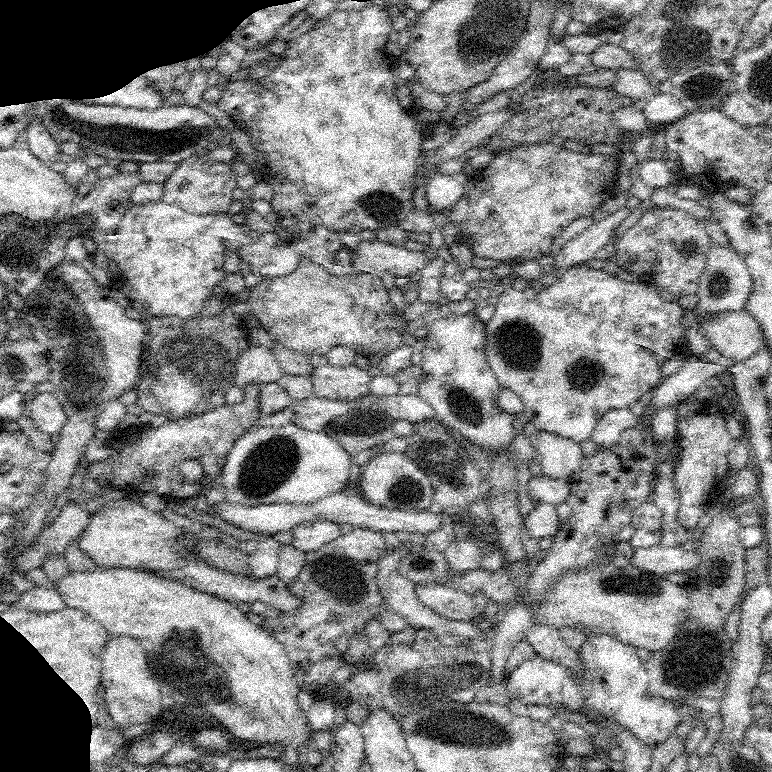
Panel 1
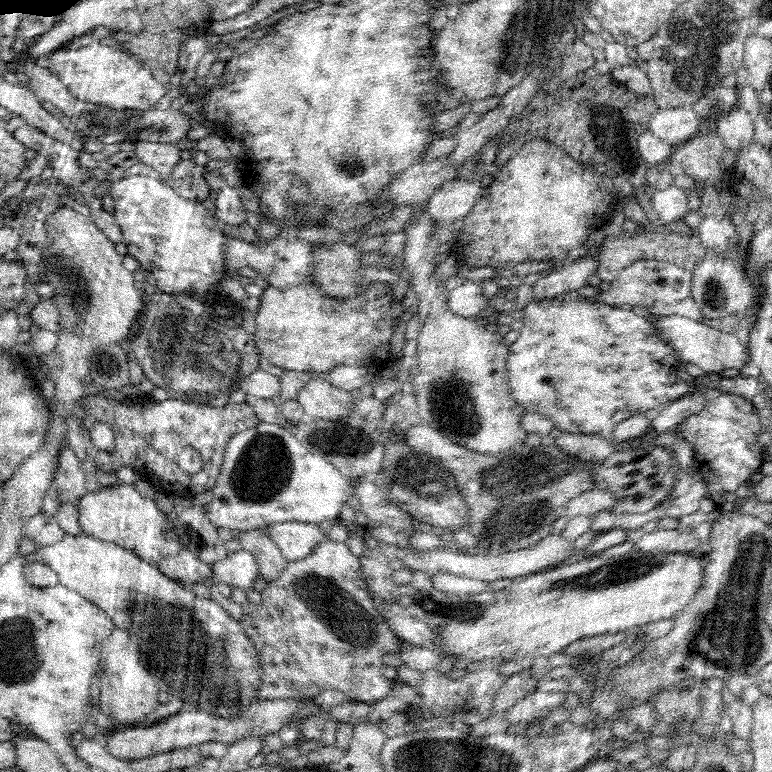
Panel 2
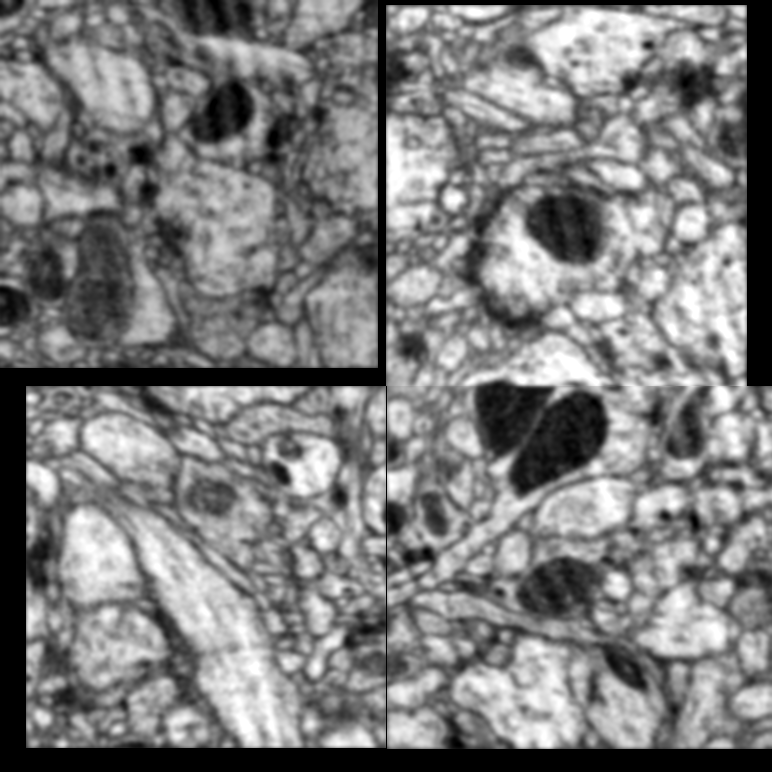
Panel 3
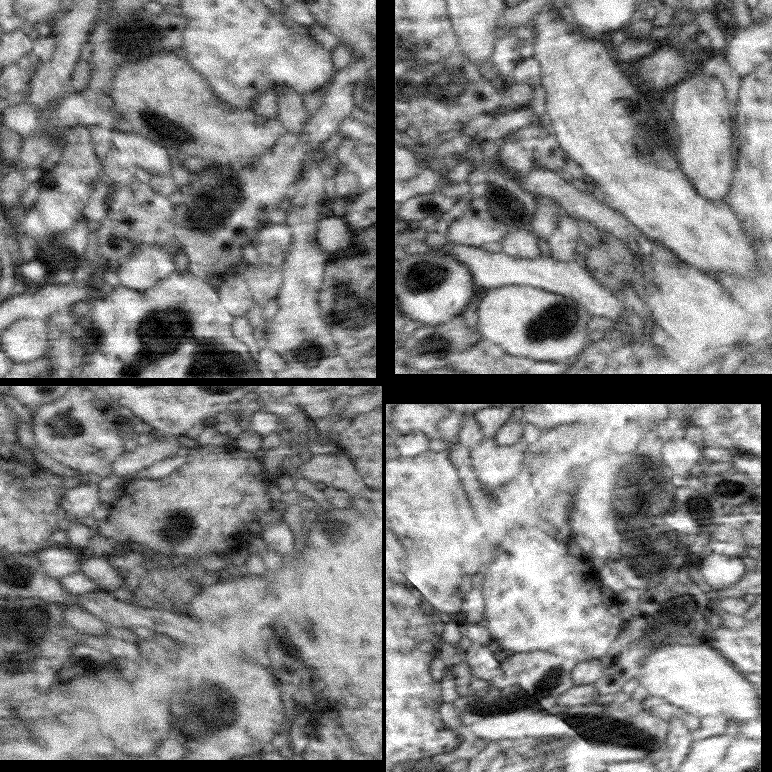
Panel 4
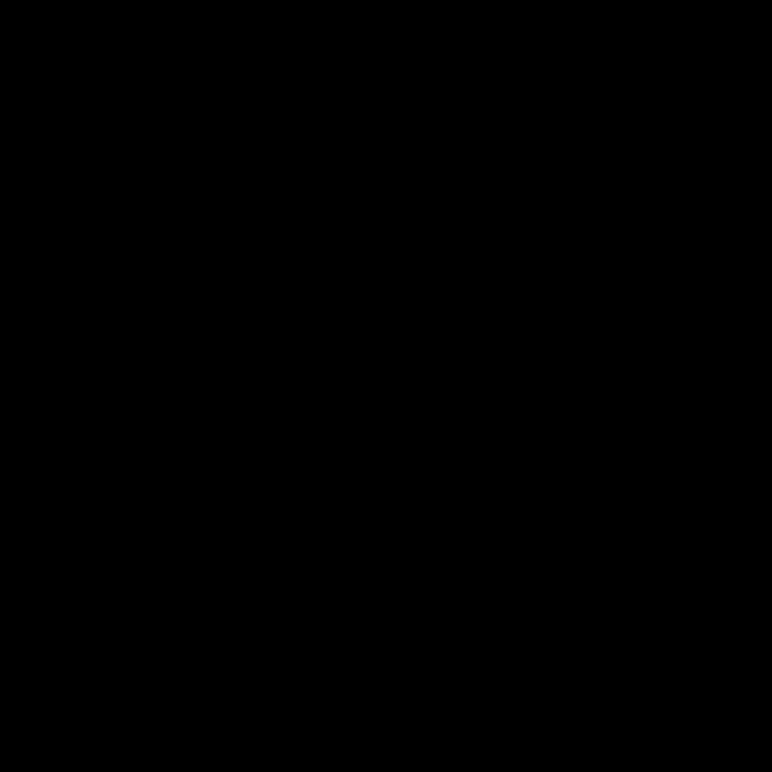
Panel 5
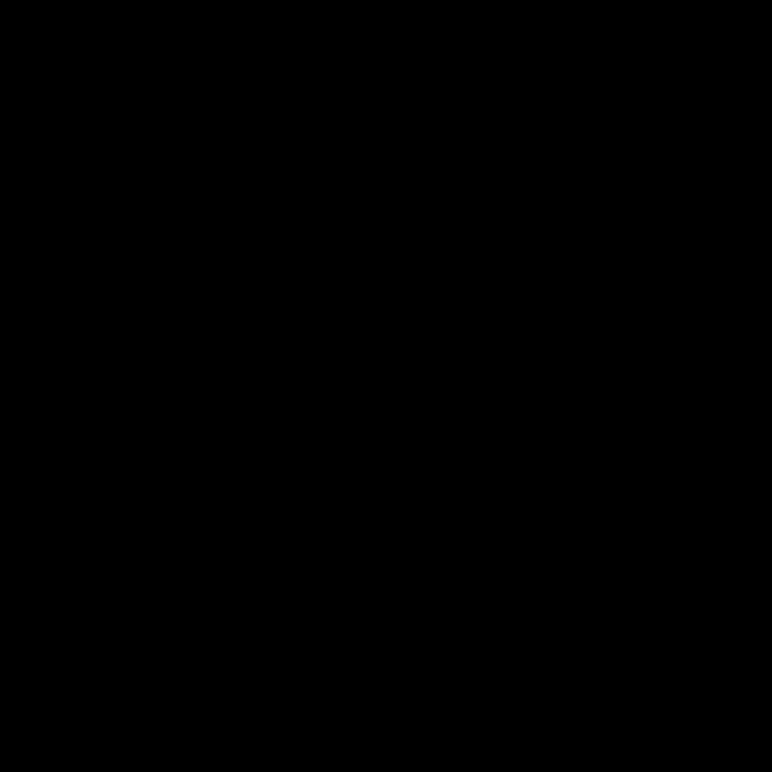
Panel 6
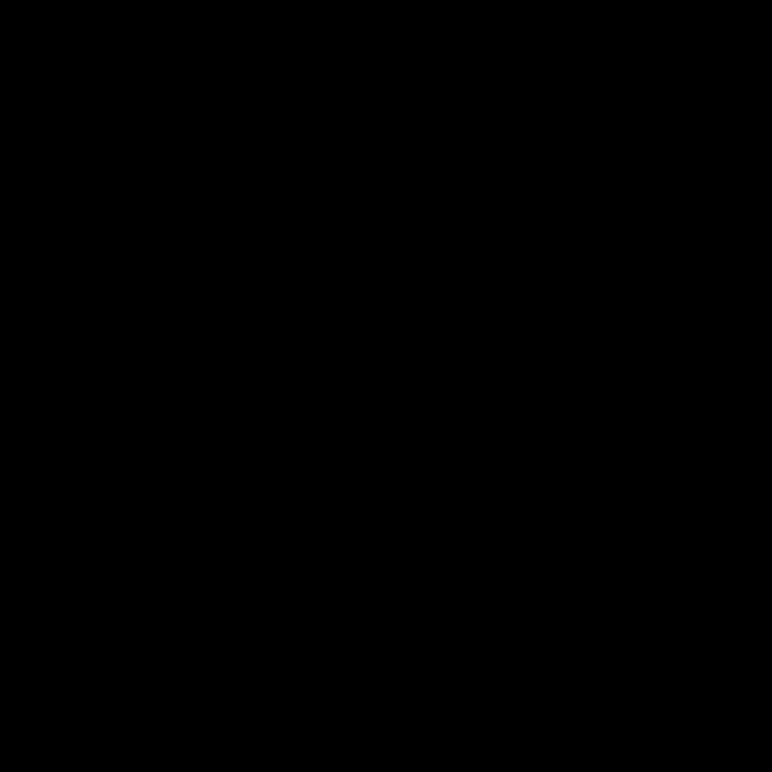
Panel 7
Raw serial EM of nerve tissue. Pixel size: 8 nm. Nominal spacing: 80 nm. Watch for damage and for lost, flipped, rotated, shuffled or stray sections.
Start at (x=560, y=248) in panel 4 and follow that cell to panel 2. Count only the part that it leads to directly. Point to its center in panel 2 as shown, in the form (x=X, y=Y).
(x=240, y=570)

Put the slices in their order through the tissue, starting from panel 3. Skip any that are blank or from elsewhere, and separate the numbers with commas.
3, 4, 1, 2

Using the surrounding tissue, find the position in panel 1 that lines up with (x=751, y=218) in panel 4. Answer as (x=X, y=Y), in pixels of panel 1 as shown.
(x=81, y=627)

